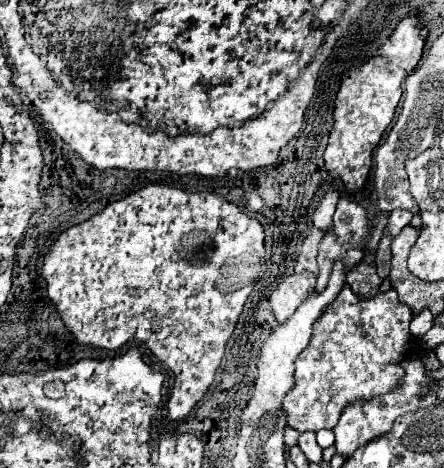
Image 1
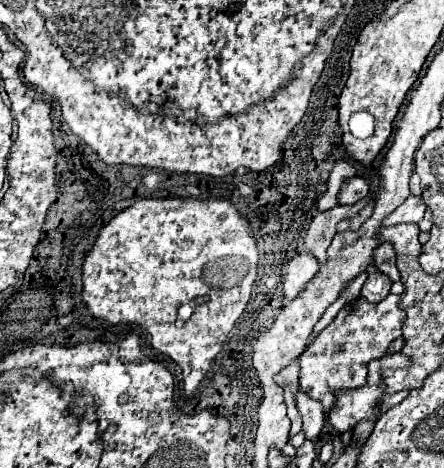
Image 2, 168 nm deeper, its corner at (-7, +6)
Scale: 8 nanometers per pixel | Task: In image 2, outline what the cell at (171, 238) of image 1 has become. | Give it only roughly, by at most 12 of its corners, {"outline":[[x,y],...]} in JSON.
{"outline":[[144,198],[84,258],[194,394],[258,250],[228,200]]}

